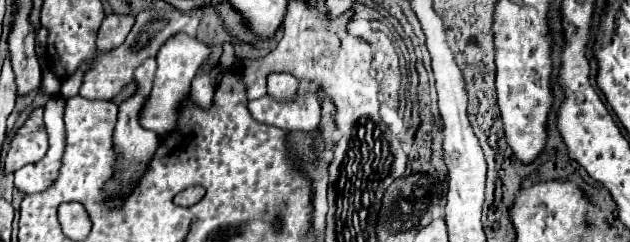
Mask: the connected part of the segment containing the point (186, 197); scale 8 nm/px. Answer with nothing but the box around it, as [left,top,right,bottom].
[175,187,205,205]

